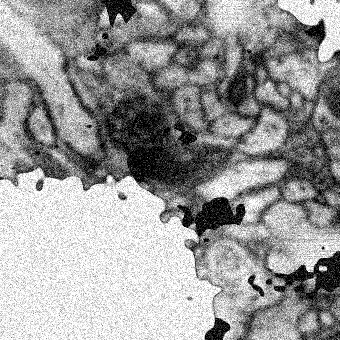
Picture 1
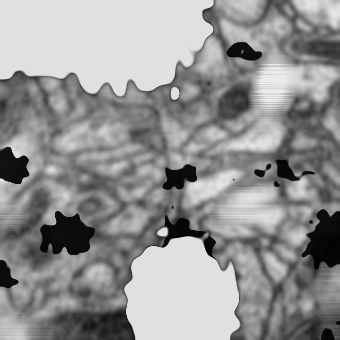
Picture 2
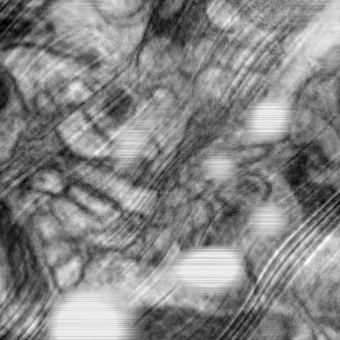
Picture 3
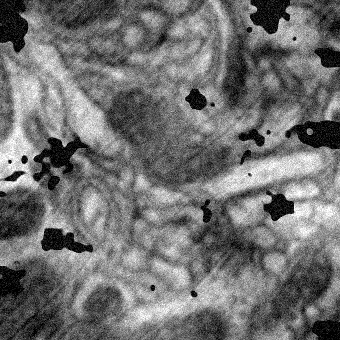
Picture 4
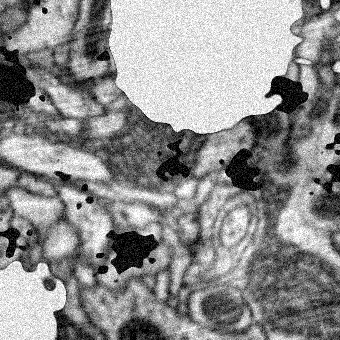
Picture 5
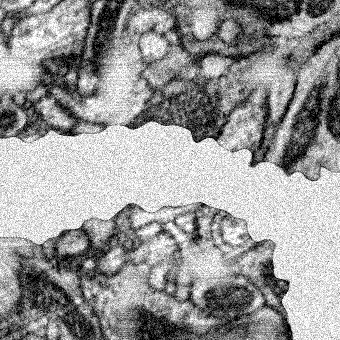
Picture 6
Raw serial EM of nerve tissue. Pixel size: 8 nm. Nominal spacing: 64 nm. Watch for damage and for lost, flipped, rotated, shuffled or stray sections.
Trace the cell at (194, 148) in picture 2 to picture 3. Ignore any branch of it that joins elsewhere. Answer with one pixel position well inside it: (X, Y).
(148, 152)

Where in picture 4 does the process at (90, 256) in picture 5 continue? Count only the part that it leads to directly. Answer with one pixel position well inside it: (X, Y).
(246, 212)

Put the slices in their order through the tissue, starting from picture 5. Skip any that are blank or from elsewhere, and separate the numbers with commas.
5, 6, 4, 1, 3, 2

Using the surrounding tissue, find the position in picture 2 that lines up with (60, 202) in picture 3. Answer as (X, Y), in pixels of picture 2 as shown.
(290, 210)

